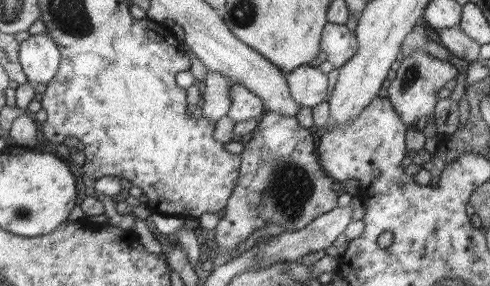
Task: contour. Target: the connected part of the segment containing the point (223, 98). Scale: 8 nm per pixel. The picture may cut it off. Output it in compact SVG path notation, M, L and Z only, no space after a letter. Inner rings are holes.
M209 72L205 77L203 93L202 116L216 122L223 116L227 116L230 110L229 84L232 83L226 76L219 72Z

